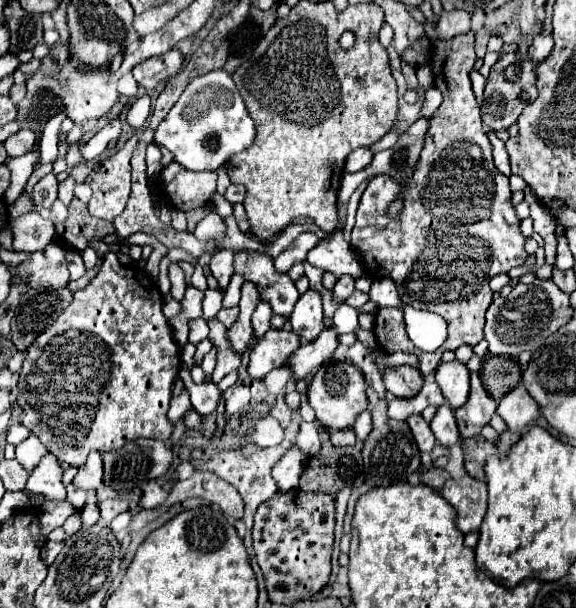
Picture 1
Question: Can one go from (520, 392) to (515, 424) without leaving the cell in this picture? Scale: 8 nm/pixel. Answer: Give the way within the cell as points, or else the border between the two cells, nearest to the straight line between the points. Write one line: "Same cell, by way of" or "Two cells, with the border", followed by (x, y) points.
Same cell, by way of (515, 408)

